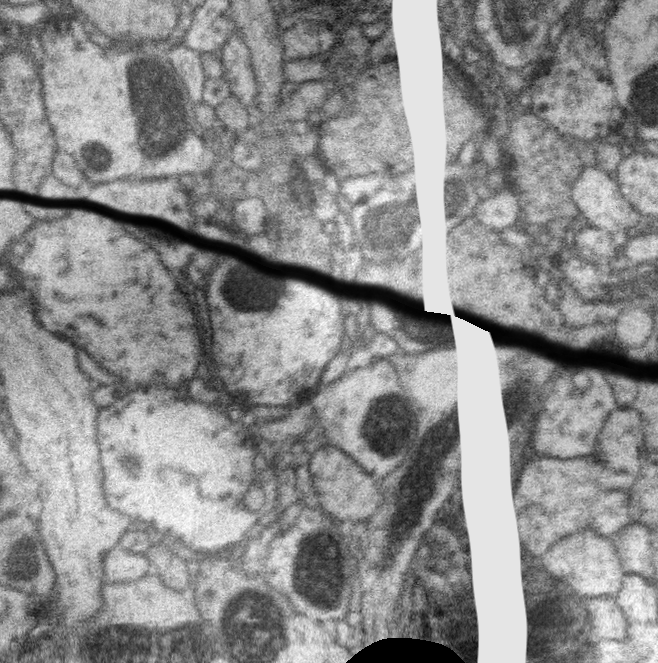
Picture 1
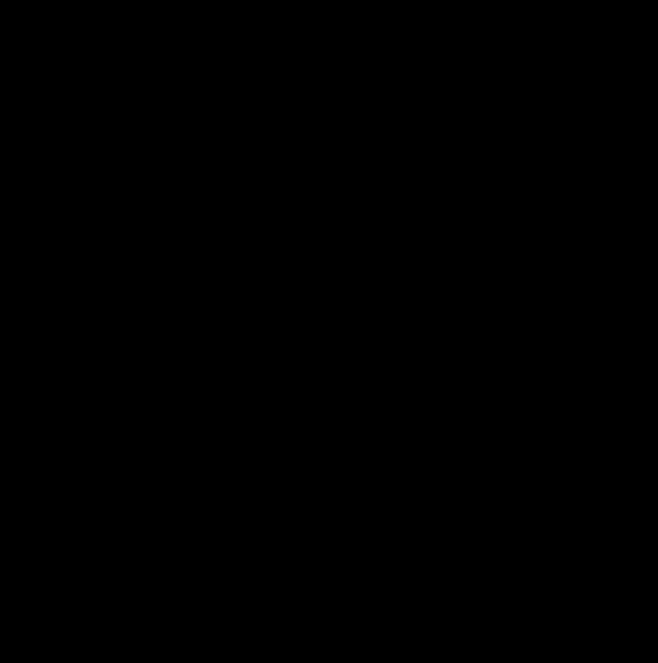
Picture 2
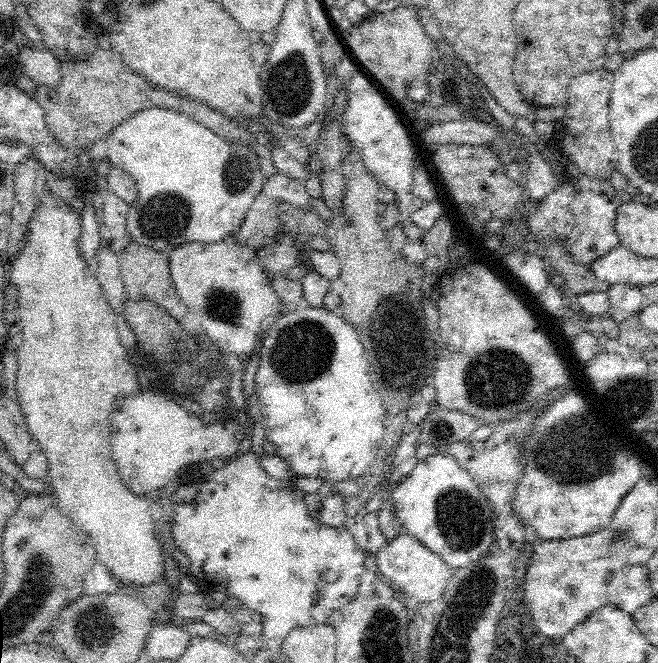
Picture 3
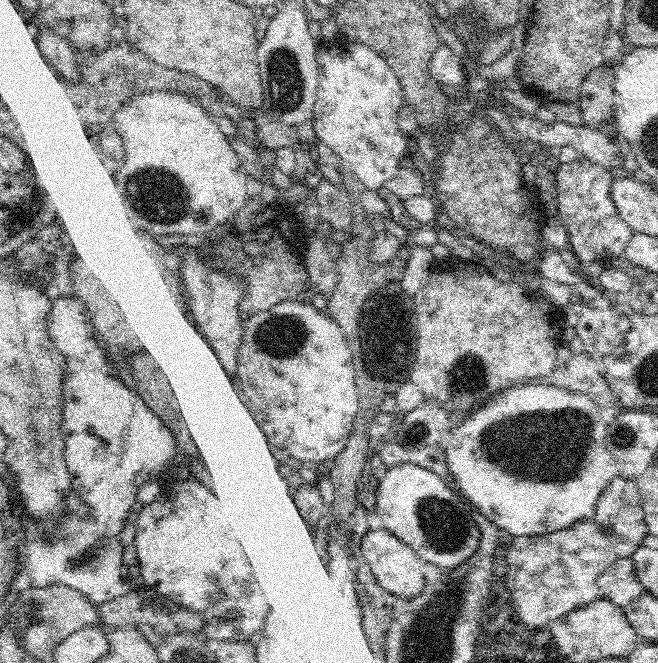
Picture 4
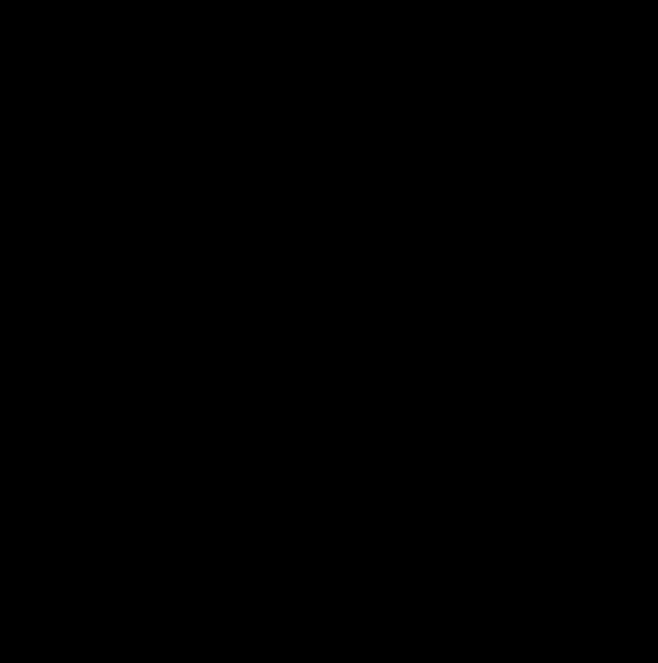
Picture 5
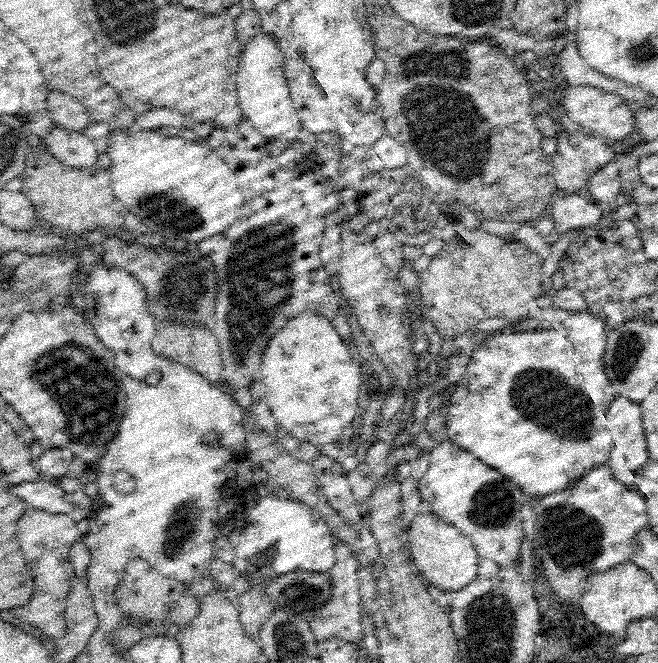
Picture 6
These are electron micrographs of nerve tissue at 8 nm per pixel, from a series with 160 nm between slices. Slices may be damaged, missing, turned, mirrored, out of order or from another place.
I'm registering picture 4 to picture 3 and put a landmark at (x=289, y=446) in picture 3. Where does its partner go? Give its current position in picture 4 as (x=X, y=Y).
(x=274, y=427)

